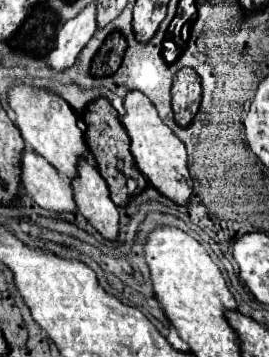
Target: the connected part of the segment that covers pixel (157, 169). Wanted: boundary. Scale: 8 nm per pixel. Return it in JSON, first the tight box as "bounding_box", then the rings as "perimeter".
{"bounding_box":[122,91,192,205],"perimeter":[[[128,91],[124,99],[124,117],[122,125],[128,131],[132,141],[132,155],[136,159],[138,169],[146,175],[150,185],[154,185],[162,195],[172,199],[174,203],[184,205],[192,193],[192,177],[188,173],[188,159],[186,159],[186,145],[160,121],[156,107],[152,101],[140,91]]]}

